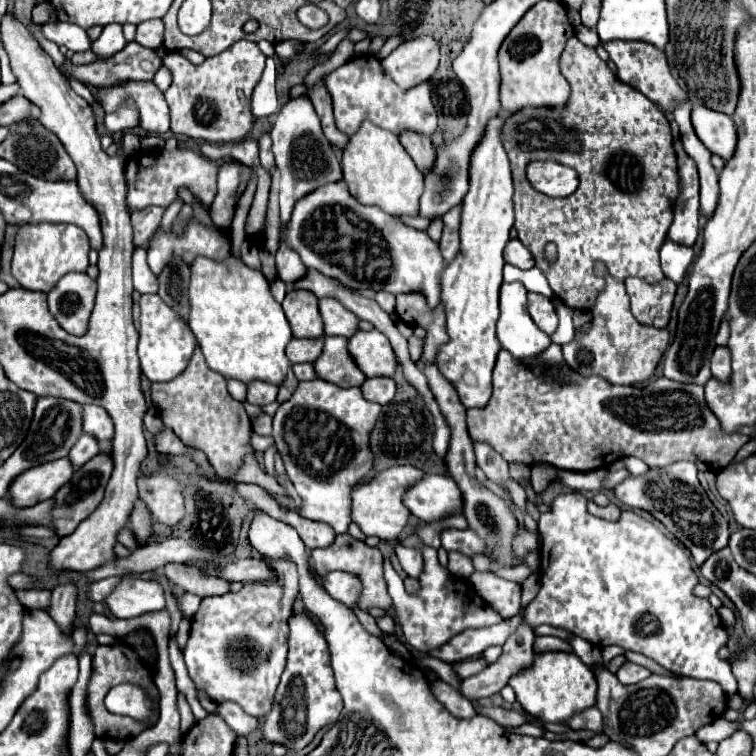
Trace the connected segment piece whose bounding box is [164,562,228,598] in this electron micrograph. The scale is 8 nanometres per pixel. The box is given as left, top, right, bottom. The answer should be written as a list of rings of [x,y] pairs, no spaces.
[[[170,562],[170,564],[164,566],[164,574],[170,582],[174,582],[176,586],[180,586],[186,592],[198,594],[200,598],[228,592],[228,582],[226,580],[220,580],[216,576],[214,578],[206,576],[204,572],[200,572],[196,568],[188,568],[186,564]]]

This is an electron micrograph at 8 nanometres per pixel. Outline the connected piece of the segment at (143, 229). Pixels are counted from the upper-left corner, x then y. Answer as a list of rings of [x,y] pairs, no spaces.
[[[150,206],[150,208],[142,208],[142,210],[134,210],[134,212],[132,212],[134,244],[136,244],[136,246],[148,244],[148,236],[160,226],[164,212],[166,212],[166,210],[160,208],[160,206]]]

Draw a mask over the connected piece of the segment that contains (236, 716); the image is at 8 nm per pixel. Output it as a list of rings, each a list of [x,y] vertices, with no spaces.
[[[226,702],[226,704],[218,704],[216,708],[220,712],[220,716],[224,716],[226,724],[238,734],[238,736],[248,736],[258,728],[258,718],[248,716],[238,704]]]

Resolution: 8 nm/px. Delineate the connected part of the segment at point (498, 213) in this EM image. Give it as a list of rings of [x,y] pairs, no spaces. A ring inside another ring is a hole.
[[[494,116],[484,128],[484,136],[470,156],[470,188],[464,196],[460,252],[442,272],[442,302],[446,306],[446,330],[450,342],[440,346],[436,364],[440,372],[452,380],[466,408],[484,406],[492,394],[492,368],[500,342],[496,340],[498,320],[498,292],[502,284],[502,250],[508,244],[510,228],[514,224],[514,186],[510,174],[510,160],[502,146],[502,128],[506,118]]]

